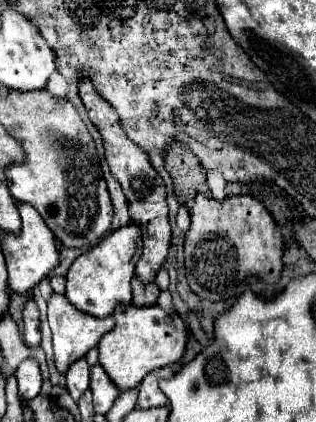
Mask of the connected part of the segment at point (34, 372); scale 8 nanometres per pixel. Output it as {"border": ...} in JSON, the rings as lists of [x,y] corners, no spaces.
{"border":[[[26,359],[16,369],[16,381],[18,381],[18,395],[20,399],[34,399],[40,393],[42,377],[36,359]]]}

